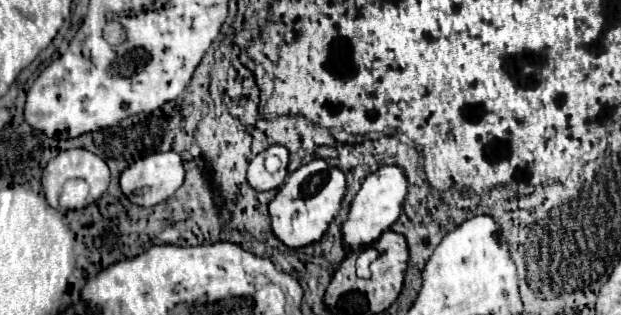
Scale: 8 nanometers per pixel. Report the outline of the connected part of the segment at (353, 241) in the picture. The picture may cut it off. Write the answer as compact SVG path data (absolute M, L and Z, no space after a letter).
M382 166L376 172L368 174L350 204L348 218L340 226L344 246L354 250L358 246L372 244L384 230L388 230L396 222L404 196L406 196L406 176L398 166Z

